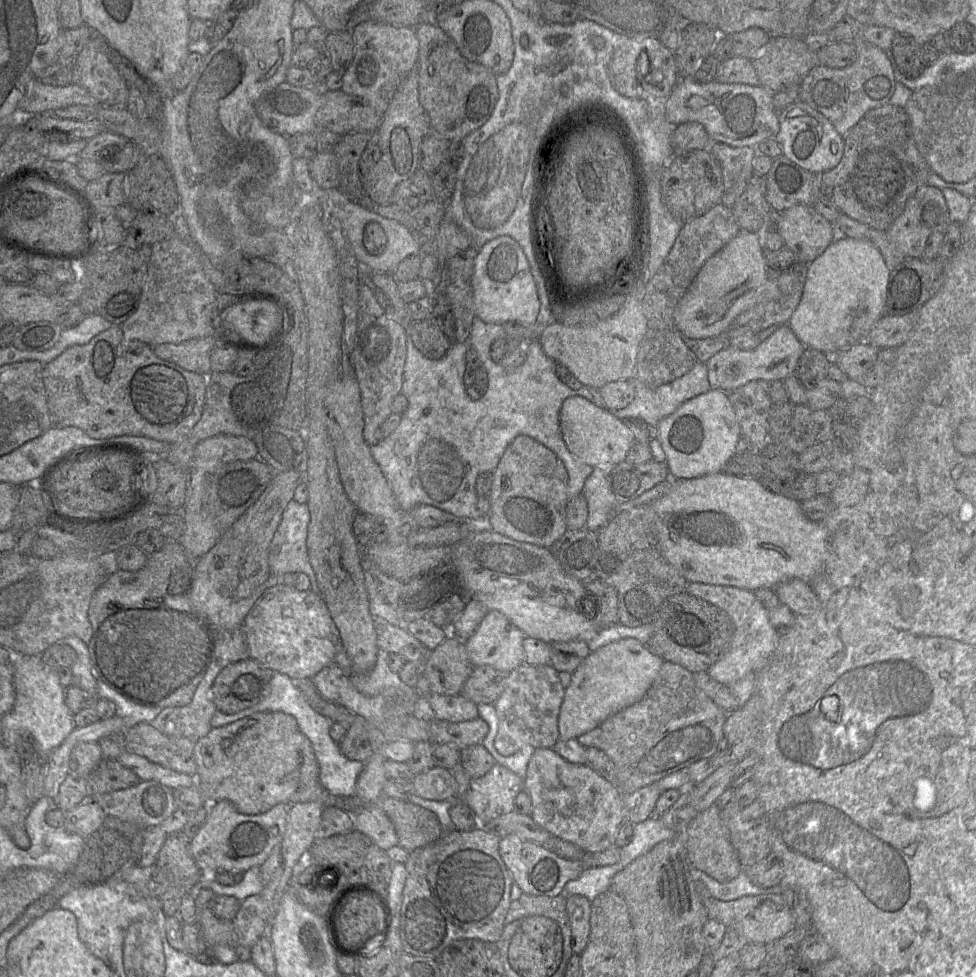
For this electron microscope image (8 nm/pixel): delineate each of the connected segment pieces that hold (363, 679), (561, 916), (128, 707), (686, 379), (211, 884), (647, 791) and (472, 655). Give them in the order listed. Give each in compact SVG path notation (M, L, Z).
M380 651L374 667L369 672L352 673L351 681L359 692L376 696L387 687L405 685L399 674L391 671L386 661L387 654Z
M522 893L519 898L511 901L504 923L510 924L527 916L540 915L558 923L563 931L565 920L570 925L566 909L566 896L540 896Z
M97 680L97 695L112 701L116 706L116 714L125 724L125 730L138 723L152 723L163 708L142 705L133 702L112 689L102 680Z
M697 361L694 367L682 377L657 388L649 388L636 378L633 379L635 387L635 398L630 405L619 410L610 410L619 419L639 418L644 420L652 427L656 427L658 423L665 417L674 413L679 406L701 394L711 390L708 381L708 371L706 363Z
M253 867L244 872L244 878L240 883L232 886L220 884L209 873L204 873L203 878L191 892L210 889L216 895L233 896L242 901L249 896L261 894L263 888L259 867Z
M653 783L631 794L623 794L625 820L637 824L653 816L661 793L658 783Z
M490 610L466 641L466 649L473 667L491 666L504 673L510 673L525 663L523 641L525 634L497 610Z

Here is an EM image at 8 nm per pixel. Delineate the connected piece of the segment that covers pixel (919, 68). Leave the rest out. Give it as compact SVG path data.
M901 32L893 37L891 52L898 68L908 79L919 78L933 65L923 60L923 45L911 35Z

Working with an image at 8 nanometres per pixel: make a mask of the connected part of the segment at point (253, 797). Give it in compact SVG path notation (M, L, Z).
M281 711L256 712L227 725L212 728L206 736L195 742L194 758L197 764L196 784L207 802L211 803L219 800L228 800L239 812L246 815L262 814L279 803L296 804L303 802L318 802L324 806L328 806L331 805L331 802L335 801L336 797L341 797L330 794L321 785L319 780L319 765L310 740L300 729L295 717Z

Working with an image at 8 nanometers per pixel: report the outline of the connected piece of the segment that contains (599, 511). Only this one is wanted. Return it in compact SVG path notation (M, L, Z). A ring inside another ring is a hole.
M599 464L586 479L582 489L588 506L586 528L598 532L617 513L617 506L621 504L608 485L608 476L615 467L613 464Z

